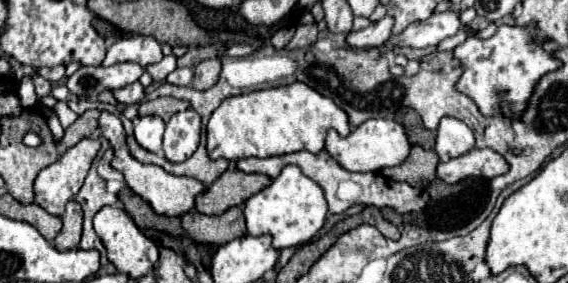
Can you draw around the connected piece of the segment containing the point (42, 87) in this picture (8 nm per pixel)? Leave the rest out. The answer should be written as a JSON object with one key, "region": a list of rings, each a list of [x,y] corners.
{"region":[[[37,72],[31,76],[31,80],[33,80],[33,84],[35,84],[35,92],[37,92],[39,98],[49,96],[49,92],[51,92],[51,82],[49,82],[49,80],[41,78]]]}

